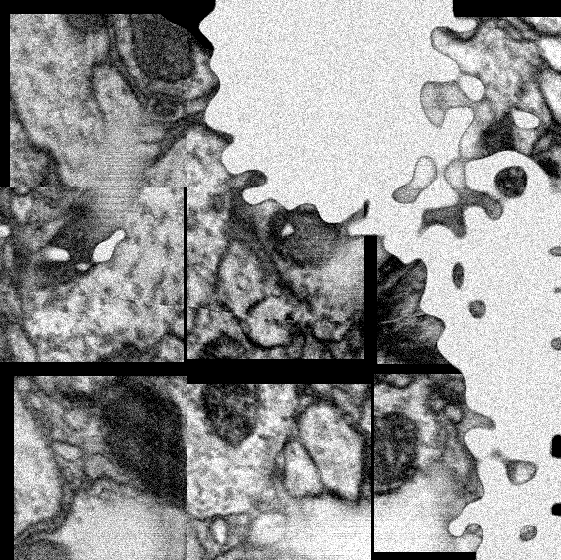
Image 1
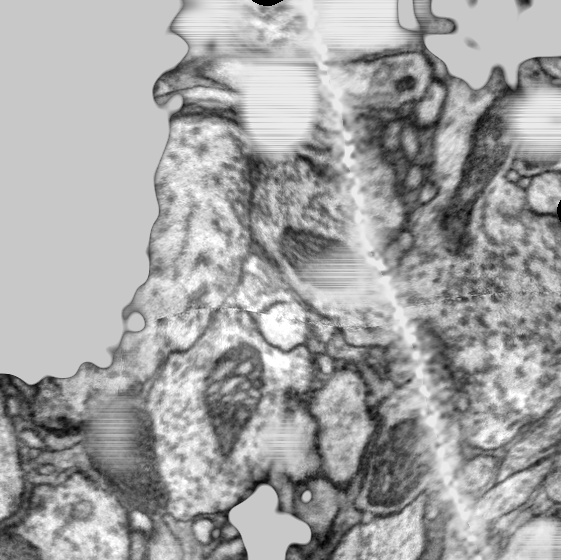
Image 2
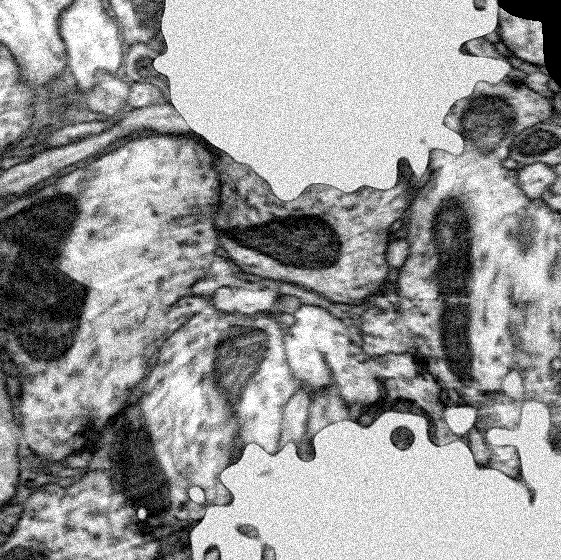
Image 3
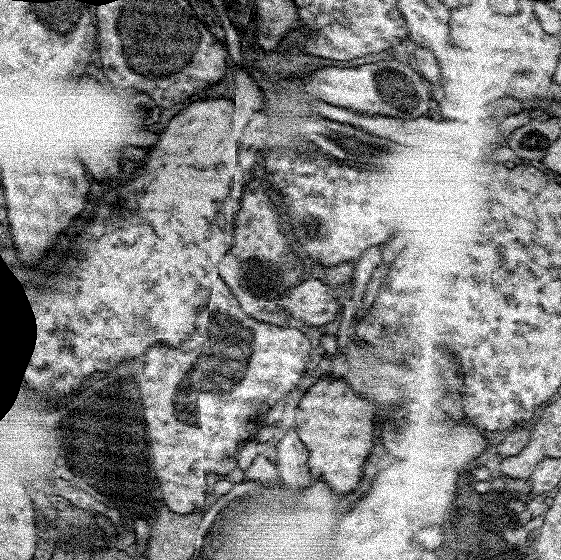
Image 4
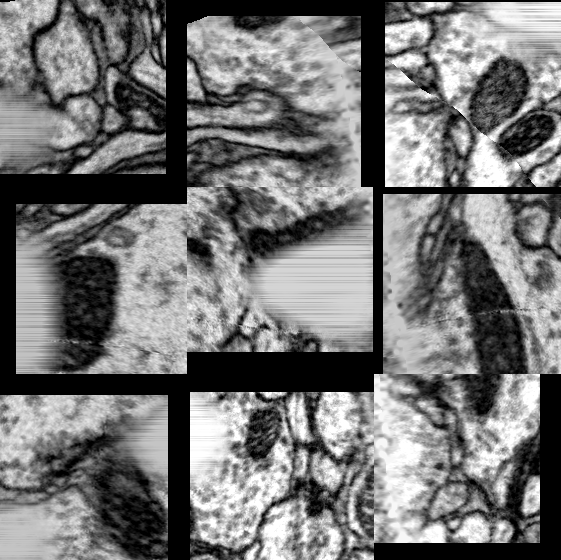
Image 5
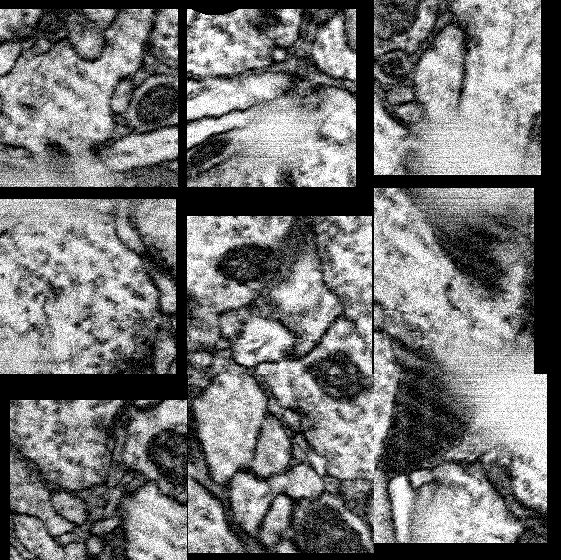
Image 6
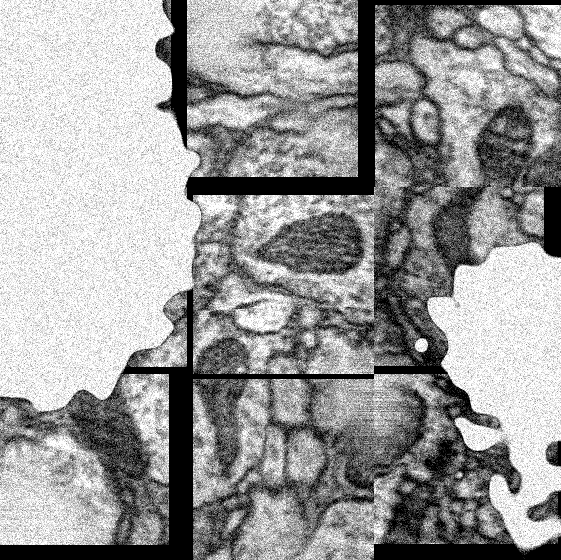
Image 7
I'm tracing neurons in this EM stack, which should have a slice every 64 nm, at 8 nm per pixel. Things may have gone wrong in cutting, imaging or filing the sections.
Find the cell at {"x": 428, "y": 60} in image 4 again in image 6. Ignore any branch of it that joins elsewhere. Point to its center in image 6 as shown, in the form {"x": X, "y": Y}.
{"x": 122, "y": 95}

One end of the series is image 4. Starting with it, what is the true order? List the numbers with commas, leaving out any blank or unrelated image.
4, 6, 1, 2, 7, 3, 5

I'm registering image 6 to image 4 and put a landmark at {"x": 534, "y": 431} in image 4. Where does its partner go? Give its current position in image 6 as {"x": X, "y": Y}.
{"x": 39, "y": 486}

